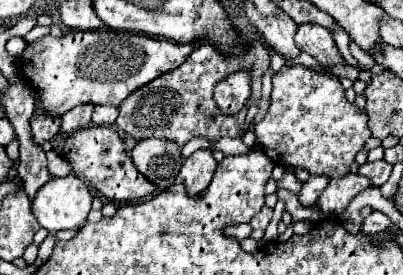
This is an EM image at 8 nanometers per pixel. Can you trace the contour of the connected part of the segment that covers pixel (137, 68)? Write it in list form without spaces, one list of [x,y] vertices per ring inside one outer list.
[[[97,29],[97,31],[69,31],[63,37],[47,35],[29,43],[19,59],[19,69],[41,99],[41,109],[47,115],[61,117],[77,105],[115,105],[129,97],[129,93],[151,83],[161,73],[173,71],[191,51],[193,43],[181,45],[165,39],[153,39],[137,33]]]

